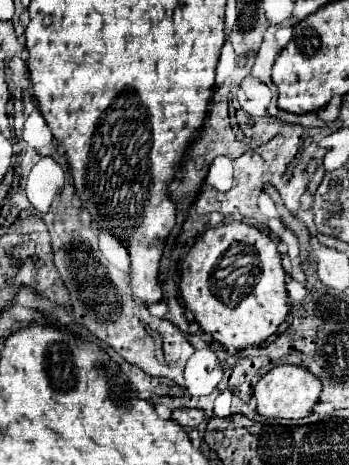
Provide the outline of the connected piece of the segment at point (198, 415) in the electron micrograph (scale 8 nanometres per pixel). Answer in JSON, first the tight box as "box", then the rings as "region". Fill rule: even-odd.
{"box":[172,407,204,427],"region":[[[182,407],[182,409],[174,409],[172,411],[172,419],[184,427],[198,427],[202,421],[204,421],[204,411],[198,411],[198,409],[188,409],[188,407]]]}

